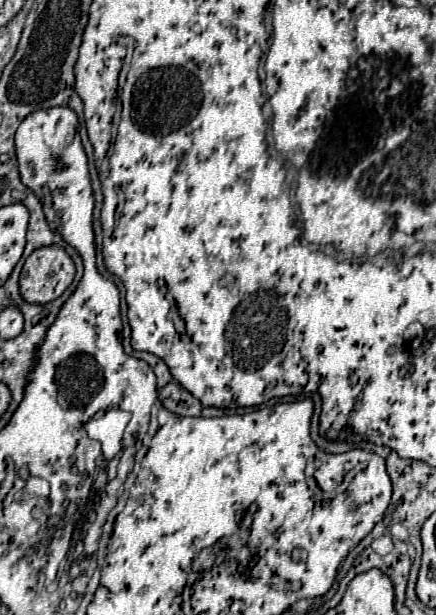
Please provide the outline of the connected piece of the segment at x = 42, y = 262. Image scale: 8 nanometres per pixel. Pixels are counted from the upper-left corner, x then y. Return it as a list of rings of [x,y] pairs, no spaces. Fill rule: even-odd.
[[[39,247],[23,265],[19,291],[27,303],[49,303],[69,287],[73,277],[75,265],[63,247]]]

